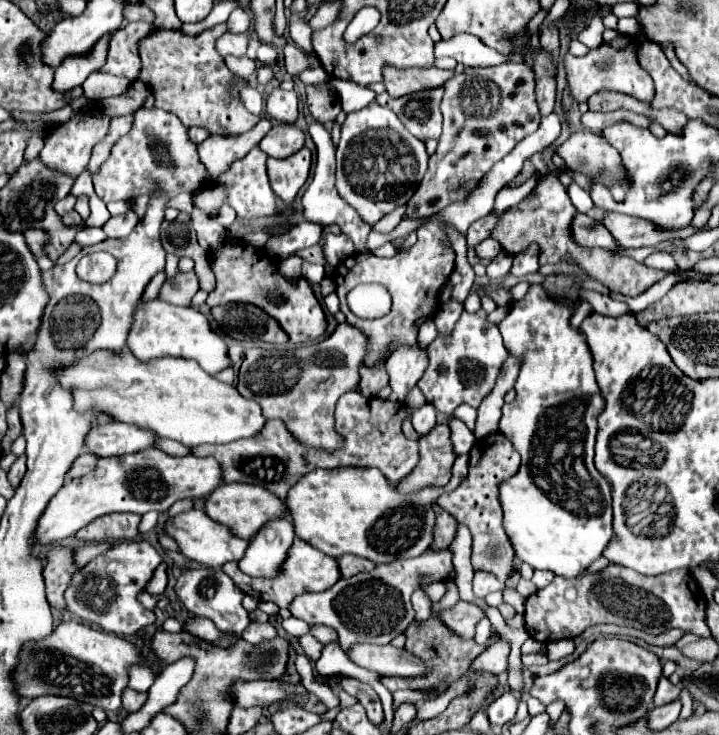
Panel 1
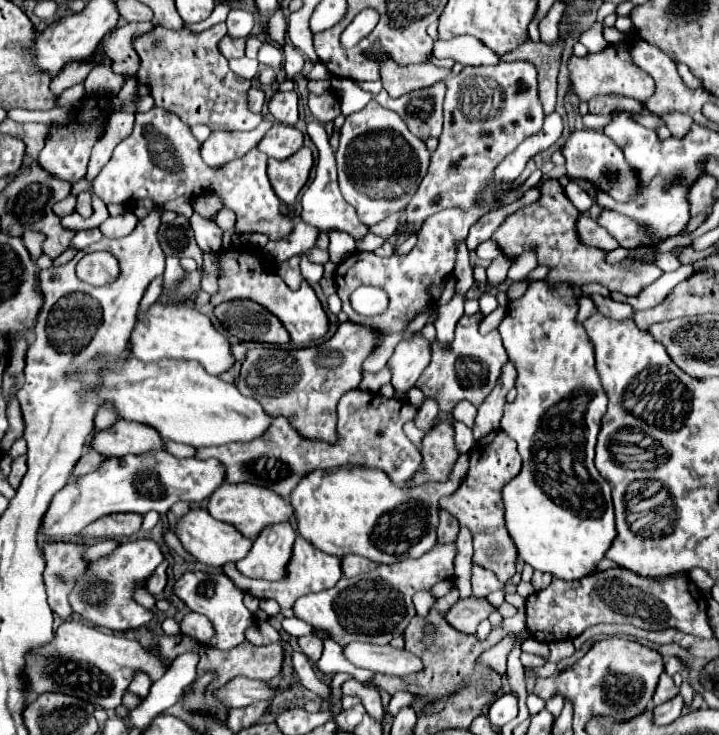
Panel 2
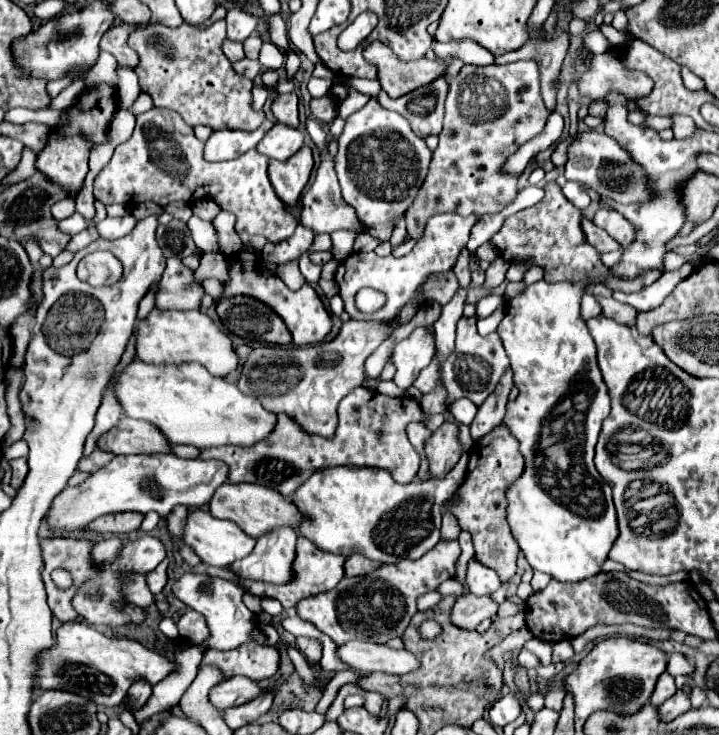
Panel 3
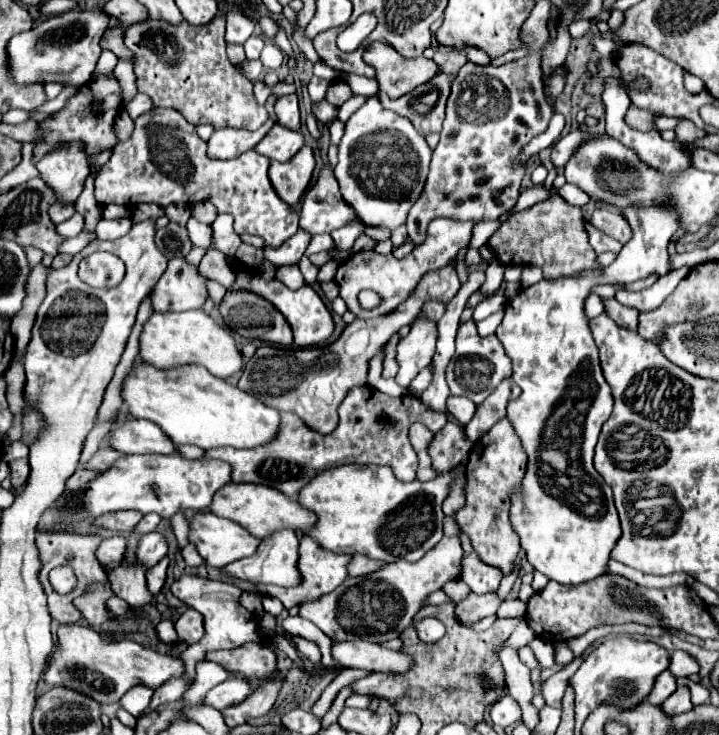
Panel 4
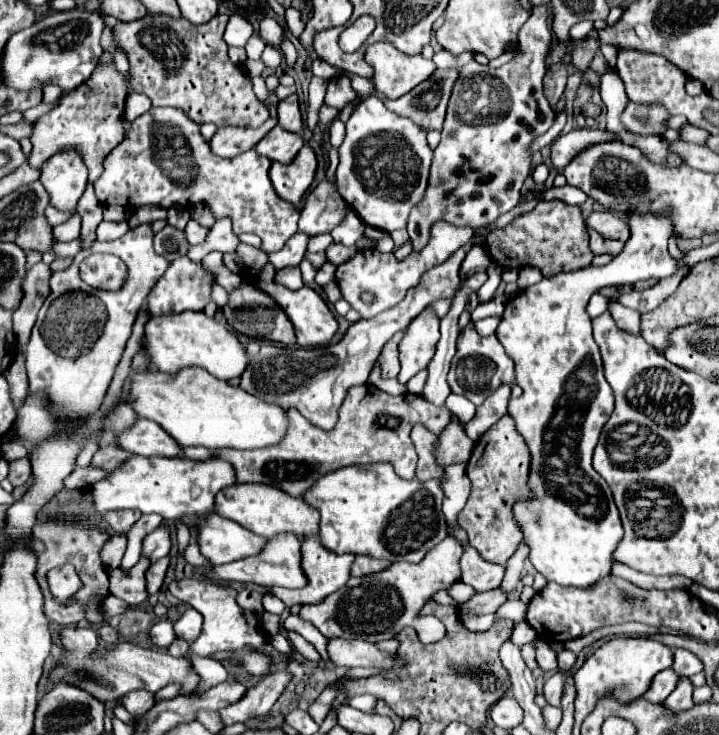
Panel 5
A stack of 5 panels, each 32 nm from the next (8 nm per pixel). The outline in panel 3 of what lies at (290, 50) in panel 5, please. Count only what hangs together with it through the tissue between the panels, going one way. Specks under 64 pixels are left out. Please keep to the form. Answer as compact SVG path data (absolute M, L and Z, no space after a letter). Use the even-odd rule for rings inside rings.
M281 13L271 15L270 23L270 39L281 50L286 51L290 44L287 35L287 28Z

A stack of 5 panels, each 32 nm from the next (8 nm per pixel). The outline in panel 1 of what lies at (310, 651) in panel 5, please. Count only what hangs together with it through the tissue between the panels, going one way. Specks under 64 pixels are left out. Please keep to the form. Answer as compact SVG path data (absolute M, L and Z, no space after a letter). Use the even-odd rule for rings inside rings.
M312 634L302 636L302 638L300 638L300 646L302 646L304 654L306 654L306 656L308 656L312 662L316 662L316 660L320 658L322 648L324 648L324 644L322 644L320 640L316 640Z

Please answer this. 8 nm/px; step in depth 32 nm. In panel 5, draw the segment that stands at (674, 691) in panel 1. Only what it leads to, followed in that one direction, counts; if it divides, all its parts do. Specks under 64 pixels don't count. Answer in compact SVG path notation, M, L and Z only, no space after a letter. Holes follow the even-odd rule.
M668 668L664 672L658 672L652 678L652 684L642 698L646 698L652 704L662 704L668 698L668 694L676 688L676 684L678 684L678 674L672 668Z

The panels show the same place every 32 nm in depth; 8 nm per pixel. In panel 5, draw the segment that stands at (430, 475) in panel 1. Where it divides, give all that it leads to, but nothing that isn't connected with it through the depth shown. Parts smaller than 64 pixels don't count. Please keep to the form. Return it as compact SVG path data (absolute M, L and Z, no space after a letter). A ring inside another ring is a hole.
M448 426L444 430L444 436L440 436L440 446L436 450L438 456L438 464L442 464L444 468L448 464L456 464L456 462L468 462L474 450L474 440L470 440L464 432L462 426Z

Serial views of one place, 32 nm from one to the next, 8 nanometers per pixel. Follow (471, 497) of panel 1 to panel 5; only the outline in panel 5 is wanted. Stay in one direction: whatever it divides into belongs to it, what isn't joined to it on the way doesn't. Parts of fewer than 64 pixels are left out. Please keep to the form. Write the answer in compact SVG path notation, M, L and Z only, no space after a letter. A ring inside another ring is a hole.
M510 414L500 418L496 426L492 426L478 442L468 462L468 476L472 480L472 496L468 498L464 510L460 512L460 526L468 532L470 544L484 556L484 560L492 560L494 564L504 564L516 552L522 530L514 518L512 506L518 502L532 500L532 488L528 486L530 474L530 452L516 430L516 424Z

